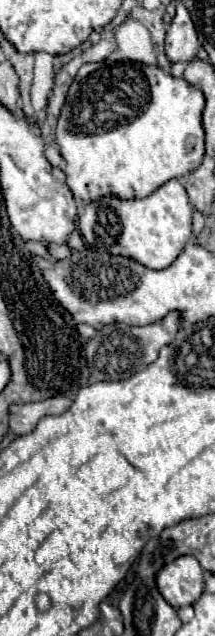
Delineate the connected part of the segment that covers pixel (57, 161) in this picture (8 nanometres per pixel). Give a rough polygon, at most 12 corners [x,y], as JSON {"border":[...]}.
{"border":[[53,140],[45,156],[53,166],[63,168],[63,156]]}

